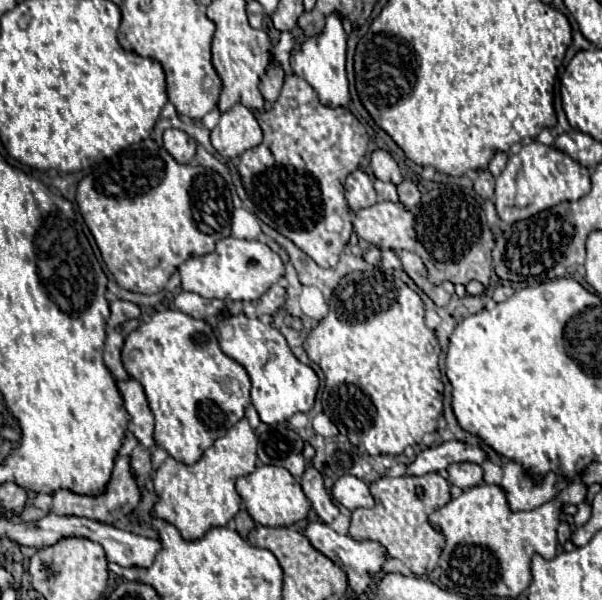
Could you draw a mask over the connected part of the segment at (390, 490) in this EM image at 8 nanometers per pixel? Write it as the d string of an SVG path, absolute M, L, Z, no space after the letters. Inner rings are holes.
M427 473L421 477L381 477L373 481L369 489L375 499L375 507L353 511L349 535L357 541L369 539L381 543L387 557L403 561L415 575L431 573L439 565L439 553L445 539L429 525L427 515L451 499L449 483L439 473Z

